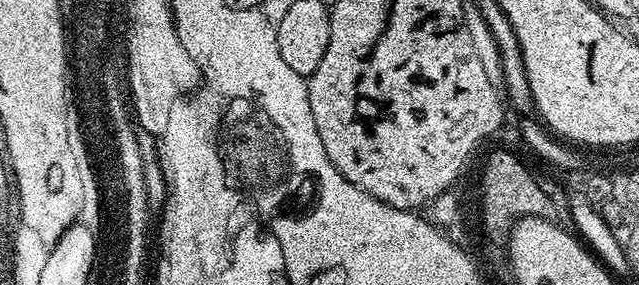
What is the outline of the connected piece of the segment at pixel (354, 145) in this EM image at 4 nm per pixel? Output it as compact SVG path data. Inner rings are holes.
M441 16L437 24L441 24L441 28L420 28L420 26L391 28L386 23L382 23L381 28L385 31L383 64L377 62L377 64L367 64L367 68L345 70L339 60L333 60L331 54L323 54L323 62L319 62L319 66L307 80L311 114L315 118L319 138L323 138L323 150L327 150L327 158L353 185L359 186L365 193L379 198L383 203L405 211L420 209L419 206L428 205L436 197L448 191L471 154L478 148L481 139L491 135L507 116L507 112L497 112L497 100L493 100L493 92L489 92L489 80L485 80L485 72L481 72L481 64L477 64L477 56L473 56L473 48L469 48L469 36L465 36L465 32L449 32L449 24L445 24L445 16Z

